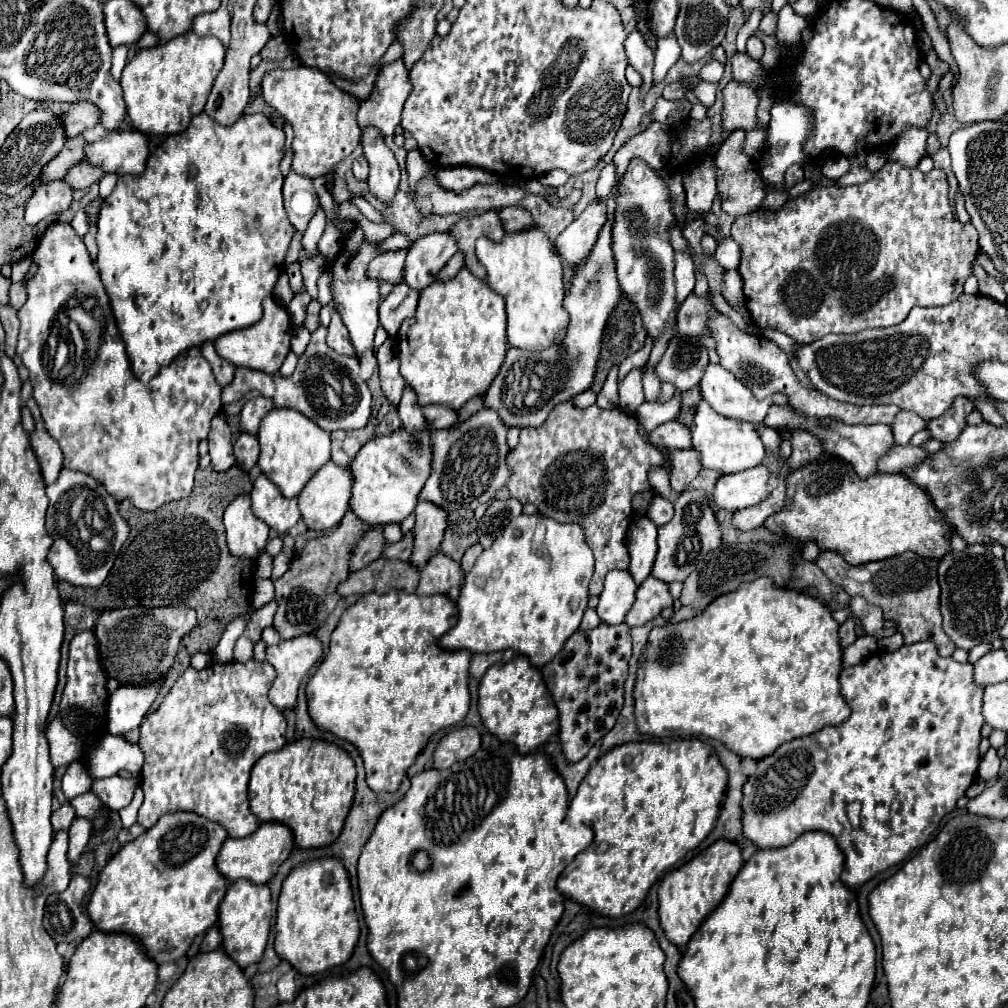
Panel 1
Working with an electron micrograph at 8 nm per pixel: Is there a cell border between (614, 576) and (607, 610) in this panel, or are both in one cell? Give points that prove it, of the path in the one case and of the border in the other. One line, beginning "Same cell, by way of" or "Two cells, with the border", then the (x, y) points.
Same cell, by way of (614, 602), (611, 612)

